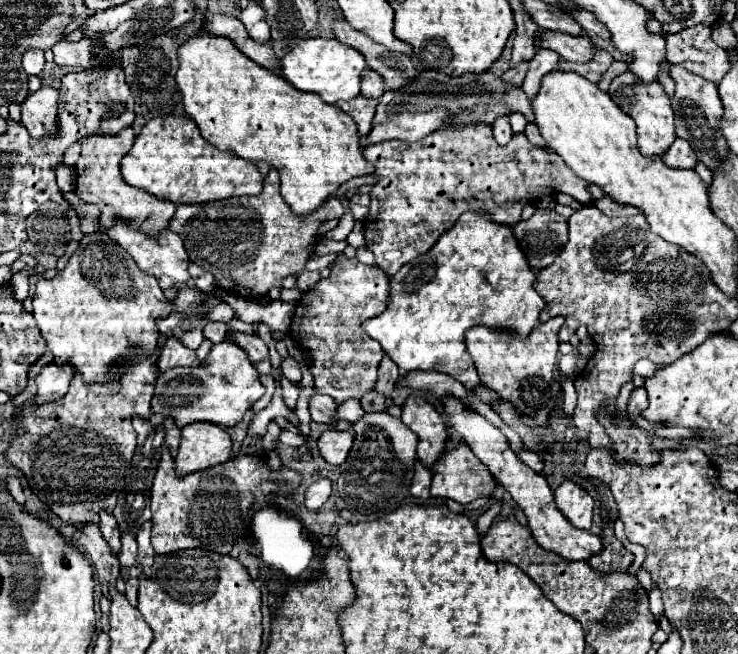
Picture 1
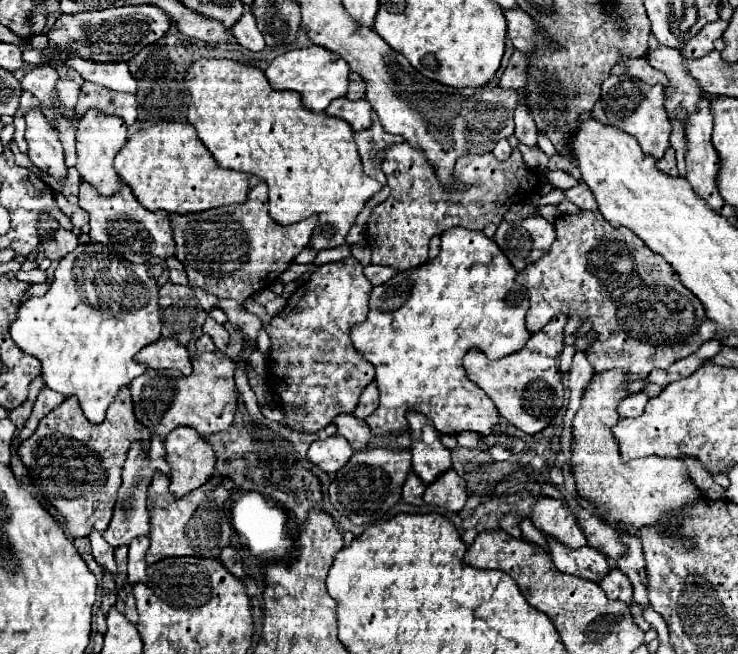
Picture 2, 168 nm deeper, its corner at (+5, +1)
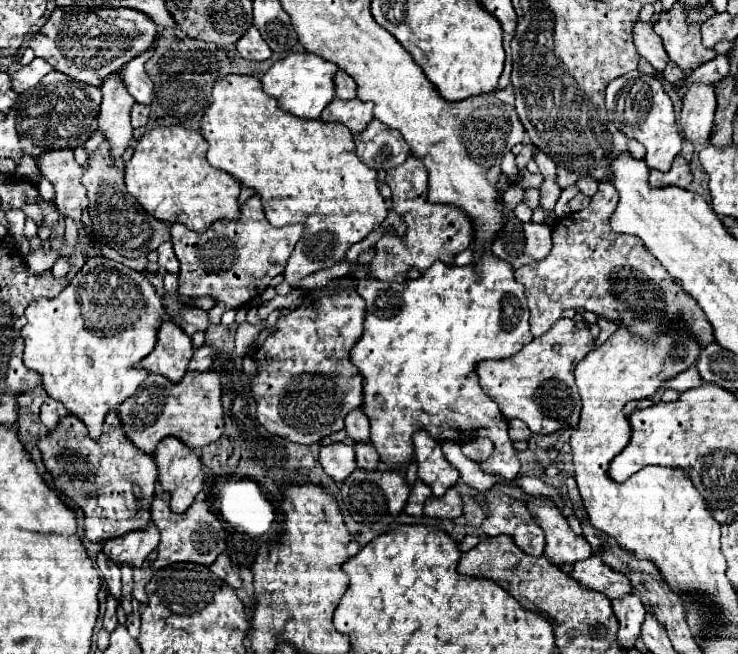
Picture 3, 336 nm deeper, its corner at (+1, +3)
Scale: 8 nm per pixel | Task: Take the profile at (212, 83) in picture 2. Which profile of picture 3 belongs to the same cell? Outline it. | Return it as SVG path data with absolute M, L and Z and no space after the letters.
M231 74L215 82L213 104L201 120L201 134L209 142L207 162L213 168L231 174L237 182L241 182L241 186L253 188L255 194L261 196L263 212L271 226L287 226L297 222L305 226L307 240L299 242L301 260L289 260L283 270L287 284L295 284L313 272L341 262L353 244L369 236L369 232L379 228L387 218L385 198L377 190L377 172L357 158L351 132L345 126L335 126L321 120L301 120L281 110L277 102L263 92L261 82L255 76Z

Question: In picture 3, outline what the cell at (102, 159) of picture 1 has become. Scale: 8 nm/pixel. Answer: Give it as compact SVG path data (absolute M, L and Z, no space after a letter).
M109 76L101 86L103 102L99 112L99 130L105 132L105 140L111 142L113 158L119 158L133 142L131 108L135 98L127 92L119 76Z

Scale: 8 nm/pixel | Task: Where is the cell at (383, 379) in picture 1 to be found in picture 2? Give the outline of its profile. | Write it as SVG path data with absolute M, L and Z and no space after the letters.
M371 382L365 390L363 390L363 394L361 394L361 400L359 400L359 406L355 408L355 416L357 418L365 418L365 416L369 416L375 408L377 408L377 404L379 404L379 392L377 392L377 384L375 382Z

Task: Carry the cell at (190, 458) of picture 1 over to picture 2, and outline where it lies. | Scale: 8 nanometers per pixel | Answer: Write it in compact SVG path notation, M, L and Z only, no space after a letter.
M181 426L169 432L165 438L165 450L171 466L169 488L177 498L195 490L207 480L207 476L213 476L217 462L215 450L195 428Z

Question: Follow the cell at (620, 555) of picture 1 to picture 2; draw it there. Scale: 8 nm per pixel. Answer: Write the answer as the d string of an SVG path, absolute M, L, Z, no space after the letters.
M617 568L609 570L601 580L599 586L605 590L609 600L623 600L627 604L631 604L631 596L633 596L633 588L631 582L627 580L627 576L623 576L623 572L619 572Z

